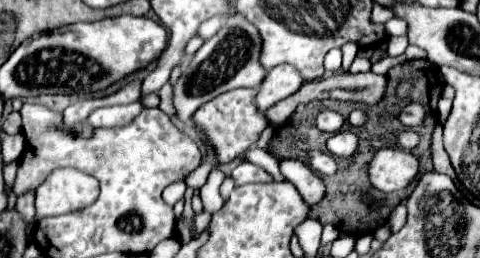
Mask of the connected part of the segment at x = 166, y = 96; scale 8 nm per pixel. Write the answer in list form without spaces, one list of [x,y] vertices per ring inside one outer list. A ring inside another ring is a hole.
[[[165,82],[165,84],[163,84],[163,88],[159,90],[159,96],[161,96],[161,104],[159,104],[159,108],[161,108],[163,112],[167,112],[169,116],[175,116],[175,112],[173,112],[173,93],[171,82]]]

